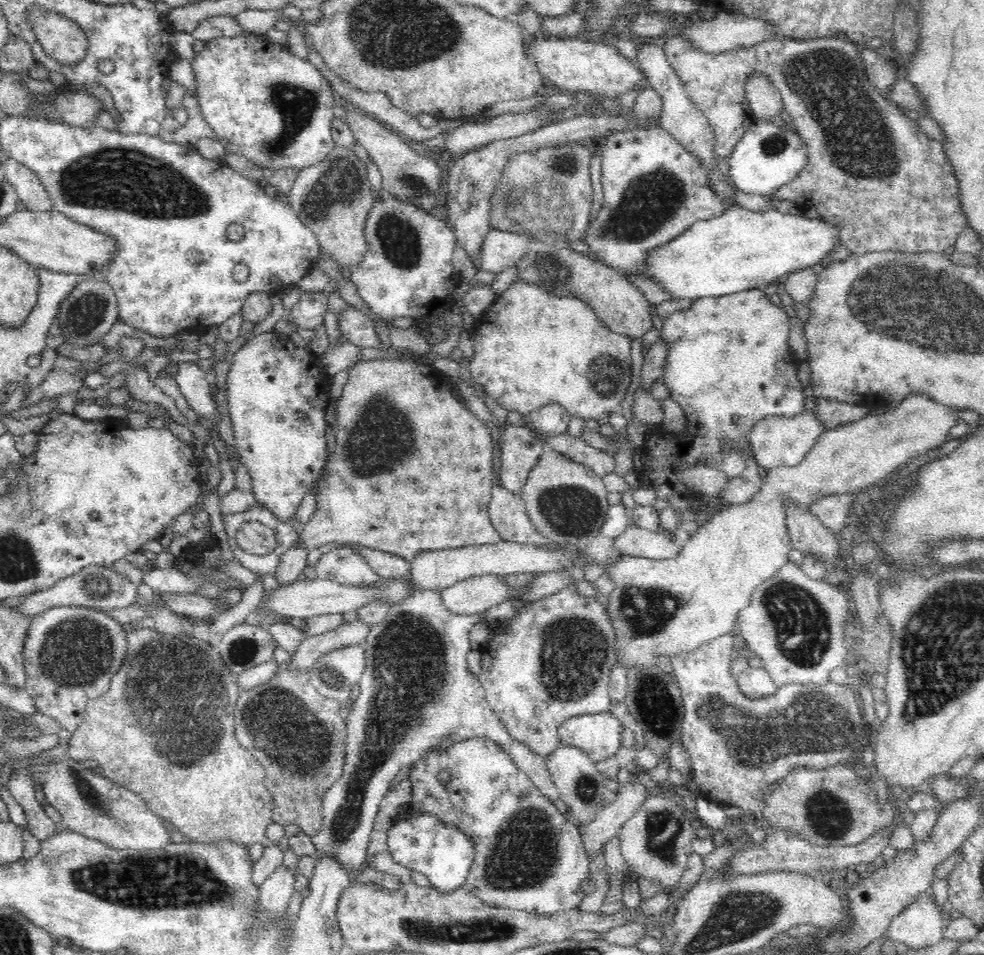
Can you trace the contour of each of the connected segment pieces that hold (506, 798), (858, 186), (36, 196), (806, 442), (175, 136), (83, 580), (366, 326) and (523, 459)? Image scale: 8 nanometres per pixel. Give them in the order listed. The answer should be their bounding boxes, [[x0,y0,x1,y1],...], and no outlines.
[[409,738,590,915],[662,34,968,256],[2,159,53,212],[748,409,825,470],[158,89,220,146],[19,565,138,616],[337,304,382,348],[499,424,546,496]]

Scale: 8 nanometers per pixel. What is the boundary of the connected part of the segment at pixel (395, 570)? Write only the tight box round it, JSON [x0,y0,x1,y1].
[337,544,411,579]

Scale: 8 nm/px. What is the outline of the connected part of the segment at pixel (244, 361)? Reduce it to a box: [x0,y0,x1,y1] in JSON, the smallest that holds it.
[227,331,332,529]

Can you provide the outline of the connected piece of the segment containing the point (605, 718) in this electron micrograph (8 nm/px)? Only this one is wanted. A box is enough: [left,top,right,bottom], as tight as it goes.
[558,711,623,763]

